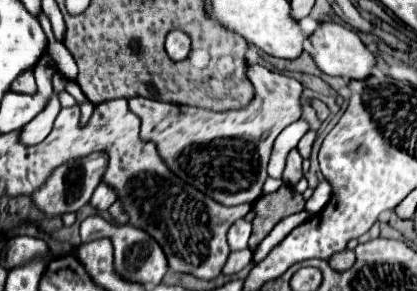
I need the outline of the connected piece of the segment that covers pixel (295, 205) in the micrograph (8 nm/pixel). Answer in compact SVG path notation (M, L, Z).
M286 183L270 193L262 195L258 201L252 203L252 211L256 213L252 221L252 235L250 235L250 249L256 249L258 243L272 231L276 223L280 223L284 217L300 213L304 209L304 197L290 189Z

